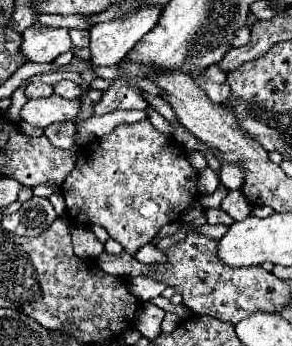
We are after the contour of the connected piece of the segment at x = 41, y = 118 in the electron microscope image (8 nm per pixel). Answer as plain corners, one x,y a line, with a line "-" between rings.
52,94
48,98
28,100
20,112
20,120
38,128
46,128
54,122
74,120
78,110
80,110
78,100
66,100
60,98
58,94

